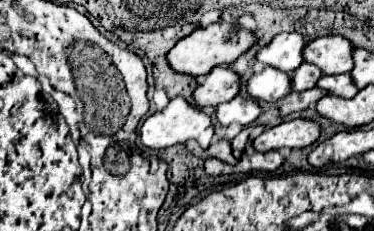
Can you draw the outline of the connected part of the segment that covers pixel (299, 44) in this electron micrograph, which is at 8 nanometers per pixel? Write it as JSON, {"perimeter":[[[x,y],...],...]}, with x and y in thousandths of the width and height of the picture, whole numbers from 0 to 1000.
{"perimeter":[[[757,139],[741,147],[714,199],[703,199],[682,260],[703,286],[730,286],[746,294],[767,320],[783,320],[783,303],[810,268],[805,216],[810,216],[810,156],[794,139]]]}

